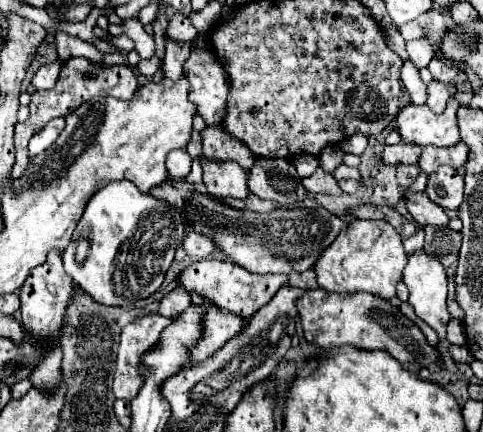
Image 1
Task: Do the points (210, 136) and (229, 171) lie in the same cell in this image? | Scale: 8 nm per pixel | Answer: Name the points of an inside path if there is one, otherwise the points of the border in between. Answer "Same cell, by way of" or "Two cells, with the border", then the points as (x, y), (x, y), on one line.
Two cells, with the border (202, 160), (218, 162), (236, 161), (240, 166), (242, 166), (244, 171), (246, 171), (246, 173), (248, 174)

